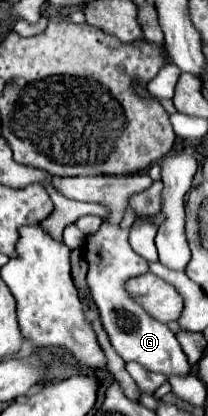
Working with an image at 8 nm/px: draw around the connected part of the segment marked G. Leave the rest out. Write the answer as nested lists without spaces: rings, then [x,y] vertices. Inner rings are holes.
[[[102,221],[100,229],[94,235],[86,237],[86,245],[82,247],[82,251],[88,263],[86,283],[90,289],[90,297],[100,311],[100,321],[104,323],[102,327],[108,333],[112,347],[126,363],[136,361],[150,371],[164,373],[166,377],[174,373],[182,375],[190,371],[190,365],[176,335],[168,329],[168,325],[152,319],[152,315],[148,315],[144,307],[140,307],[140,303],[136,303],[128,295],[128,291],[124,291],[124,283],[128,279],[144,275],[144,271],[148,271],[148,261],[136,255],[136,251],[132,251],[128,243],[130,231],[132,227],[120,227],[112,225],[110,221]]]

